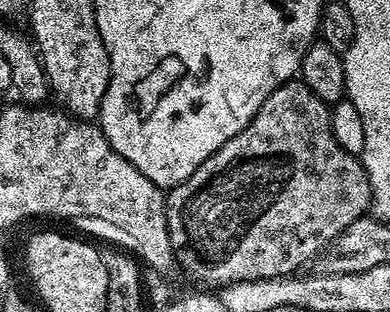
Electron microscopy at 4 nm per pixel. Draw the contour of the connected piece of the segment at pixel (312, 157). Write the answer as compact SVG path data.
M292 78L286 84L282 84L277 90L265 98L265 102L257 110L257 114L251 118L249 126L245 130L237 132L233 138L225 142L215 151L208 160L203 160L195 165L195 169L185 179L180 180L178 186L170 189L165 196L167 209L167 229L171 245L175 251L178 267L183 267L195 280L200 280L200 285L219 284L218 286L230 286L242 280L264 280L274 276L290 276L298 273L302 264L307 264L315 255L322 253L331 247L337 237L351 225L354 220L359 220L372 207L371 183L367 172L363 169L363 161L360 157L349 154L337 142L337 138L331 129L331 108L317 94L305 86L302 79Z

